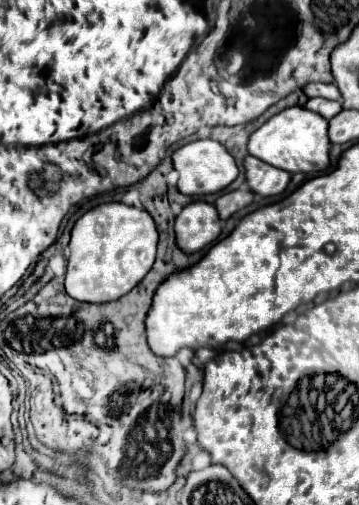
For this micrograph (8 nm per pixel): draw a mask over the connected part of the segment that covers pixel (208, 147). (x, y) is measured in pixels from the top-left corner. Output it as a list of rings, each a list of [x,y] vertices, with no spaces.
[[[198,139],[198,141],[186,143],[172,155],[172,161],[174,161],[174,169],[180,173],[178,189],[184,195],[218,193],[226,189],[238,177],[238,167],[236,167],[234,157],[228,153],[228,149],[222,143],[214,139]]]

